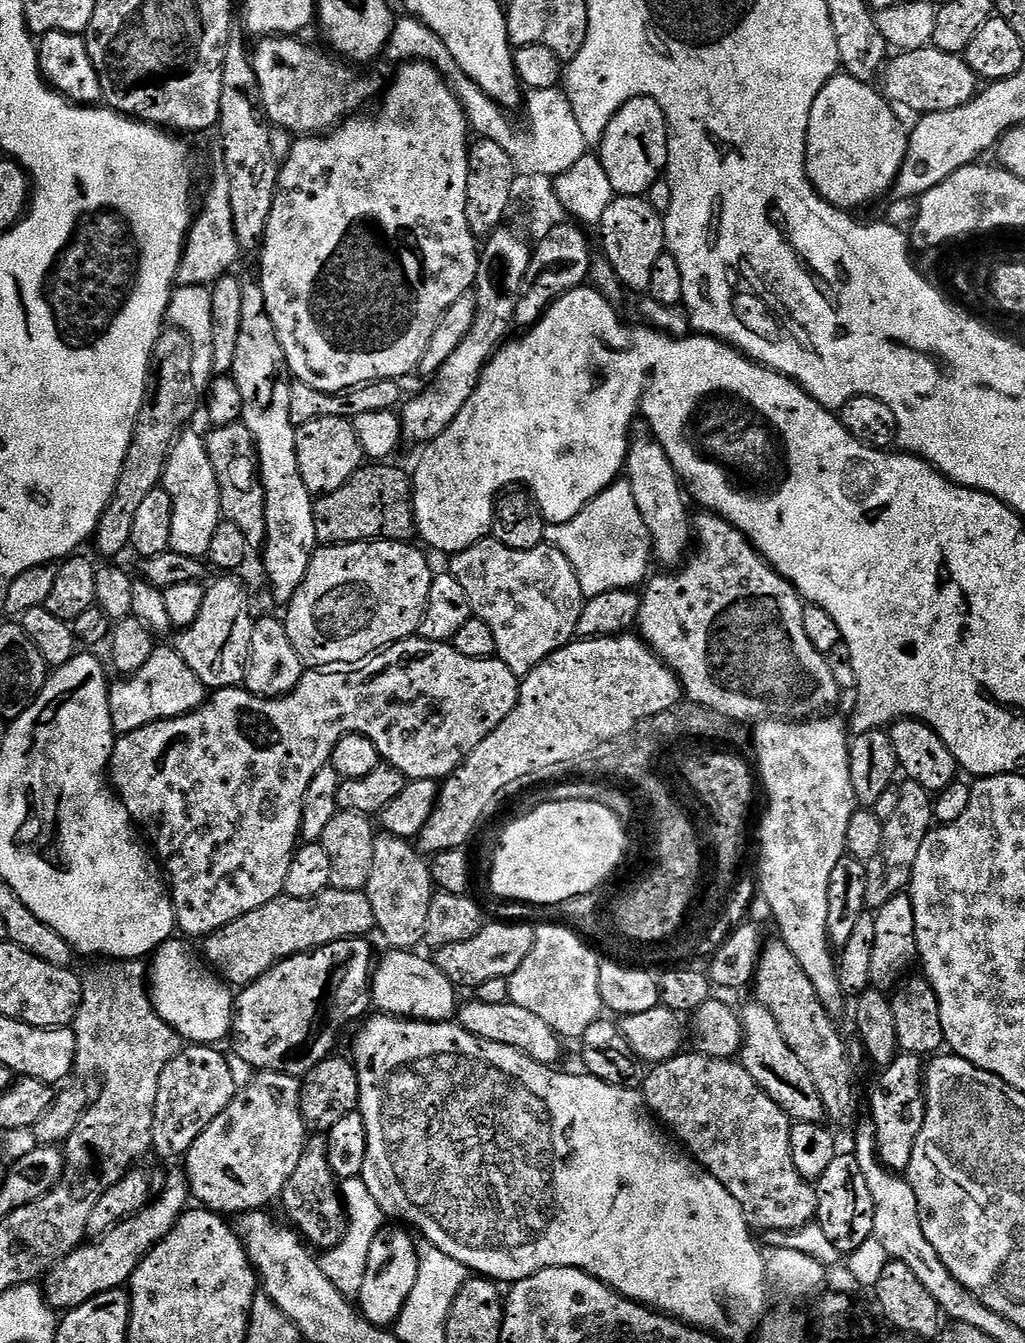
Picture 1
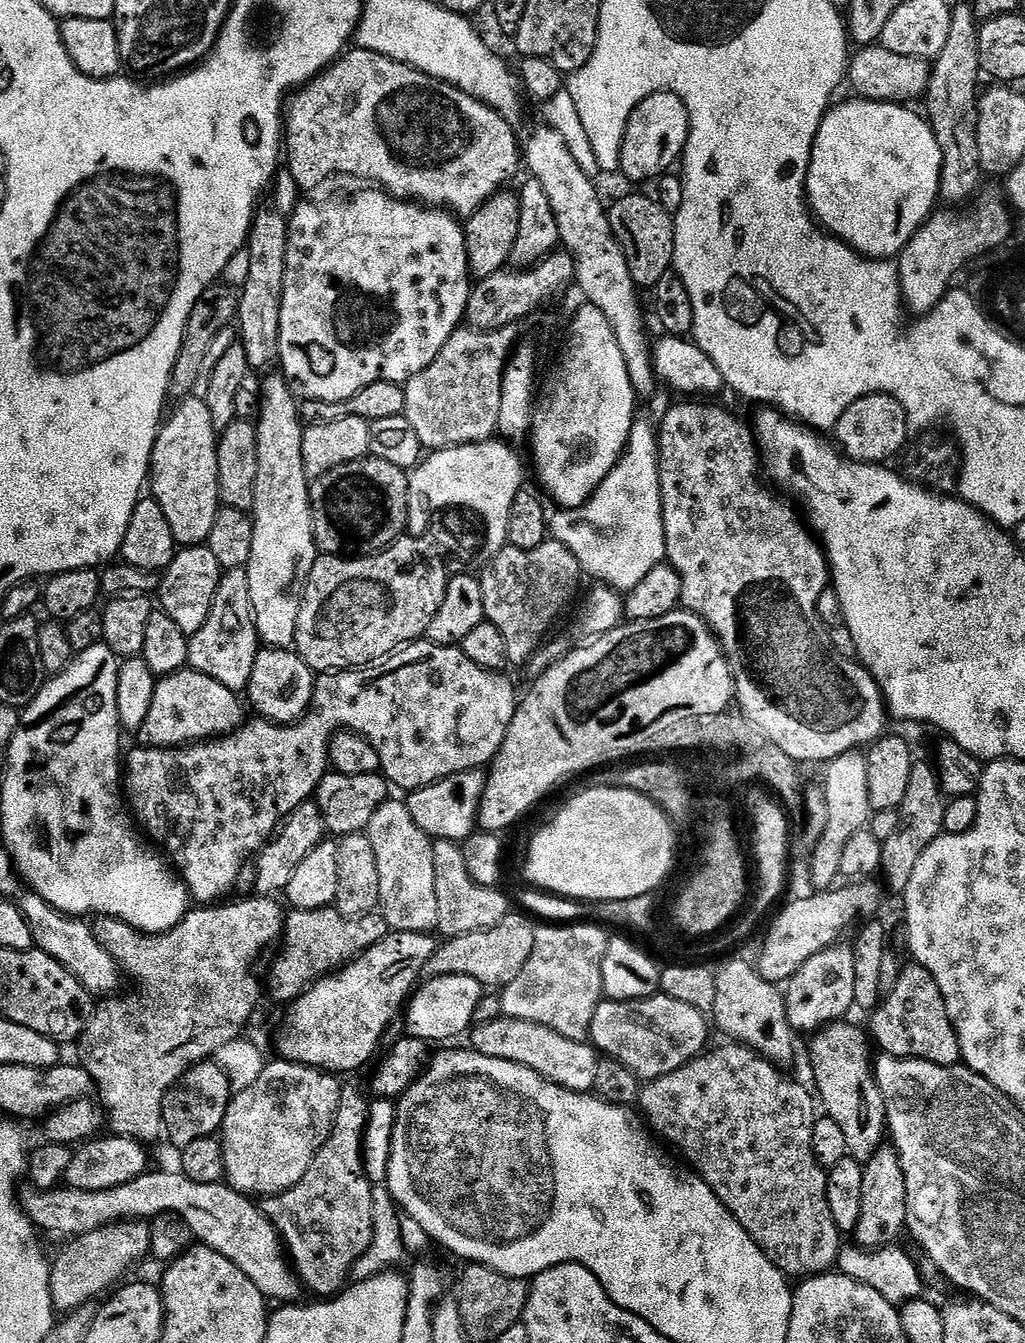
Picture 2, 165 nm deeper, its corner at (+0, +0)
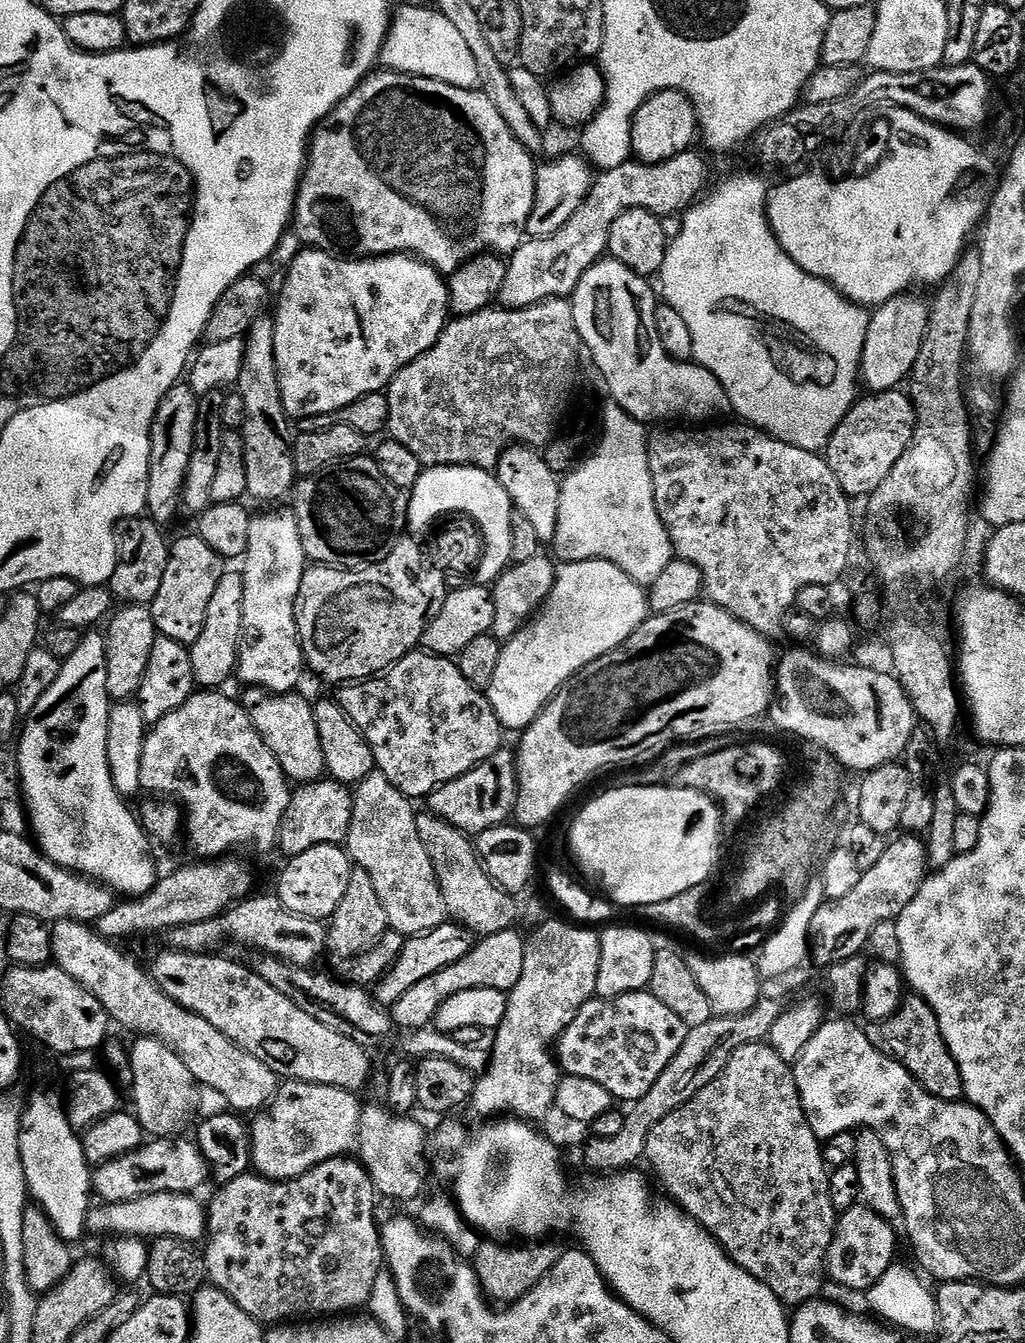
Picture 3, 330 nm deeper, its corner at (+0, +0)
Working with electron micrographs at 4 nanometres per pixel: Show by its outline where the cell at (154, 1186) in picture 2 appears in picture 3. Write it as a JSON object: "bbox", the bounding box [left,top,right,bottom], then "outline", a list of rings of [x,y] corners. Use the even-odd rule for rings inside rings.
{"bbox":[88,1194,208,1242],"outline":[[[150,1194],[137,1200],[127,1200],[121,1204],[97,1203],[88,1213],[89,1233],[97,1232],[107,1238],[134,1236],[137,1238],[172,1237],[175,1240],[200,1242],[208,1230],[208,1213],[192,1194]]]}

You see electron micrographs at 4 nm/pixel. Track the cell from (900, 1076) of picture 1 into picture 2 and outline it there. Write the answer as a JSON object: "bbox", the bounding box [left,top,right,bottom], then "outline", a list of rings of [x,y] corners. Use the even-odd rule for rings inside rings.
{"bbox":[854,1146,908,1249],"outline":[[[885,1146],[864,1164],[862,1174],[862,1218],[854,1233],[855,1243],[866,1249],[886,1248],[897,1243],[900,1235],[905,1235],[908,1223],[906,1206],[906,1178],[902,1174],[900,1159],[896,1149]]]}

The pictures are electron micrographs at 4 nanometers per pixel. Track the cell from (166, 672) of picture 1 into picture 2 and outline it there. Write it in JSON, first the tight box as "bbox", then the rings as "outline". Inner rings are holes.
{"bbox":[139,670,246,748],"outline":[[[181,670],[157,679],[156,697],[140,727],[139,743],[150,748],[179,748],[230,736],[246,720],[245,705],[242,700],[240,705],[240,700],[222,682],[214,682],[214,678],[201,672]]]}

